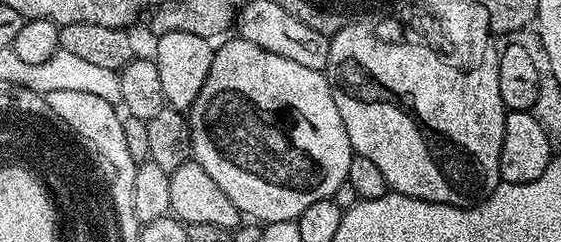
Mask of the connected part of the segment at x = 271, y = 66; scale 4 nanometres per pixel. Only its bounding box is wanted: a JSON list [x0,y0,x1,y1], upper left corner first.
[186,36,353,224]

